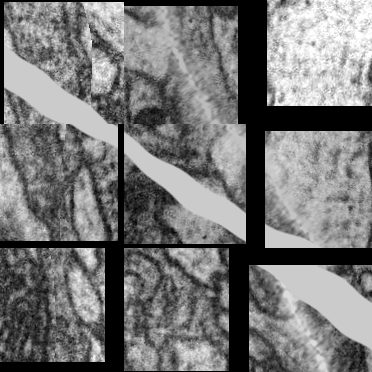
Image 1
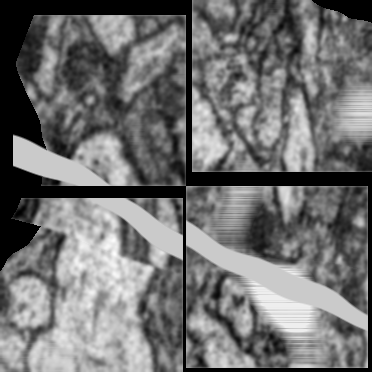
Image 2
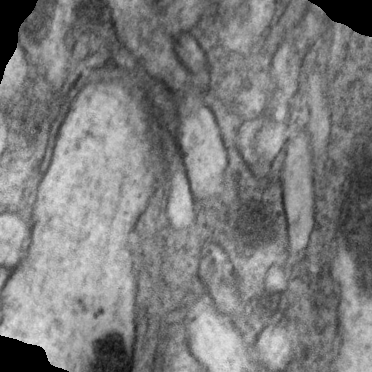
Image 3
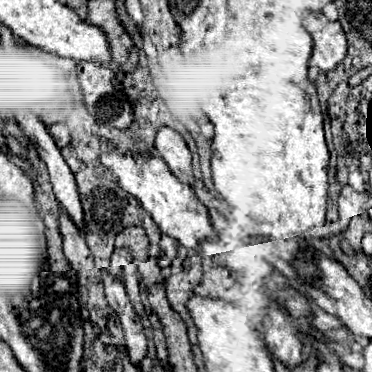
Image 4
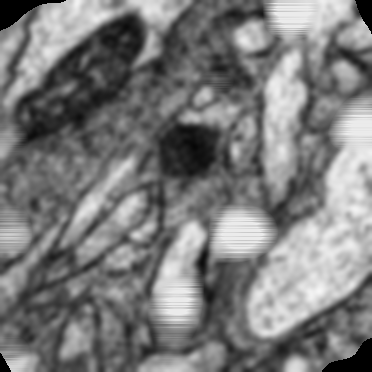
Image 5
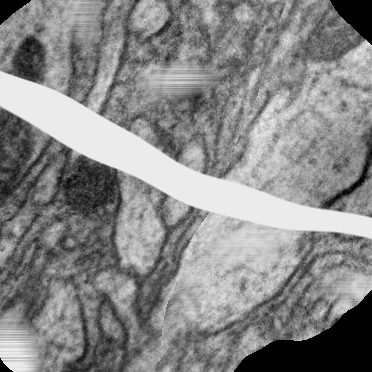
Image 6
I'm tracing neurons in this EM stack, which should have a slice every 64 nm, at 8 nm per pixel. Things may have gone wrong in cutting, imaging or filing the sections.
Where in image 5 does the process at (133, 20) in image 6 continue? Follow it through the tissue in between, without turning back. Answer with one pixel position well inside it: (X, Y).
(257, 34)

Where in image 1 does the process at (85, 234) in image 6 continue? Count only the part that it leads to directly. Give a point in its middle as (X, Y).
(136, 264)

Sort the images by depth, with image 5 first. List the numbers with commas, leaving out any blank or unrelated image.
5, 2, 3, 1, 4, 6

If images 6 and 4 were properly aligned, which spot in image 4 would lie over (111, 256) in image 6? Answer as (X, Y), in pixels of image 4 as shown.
(172, 244)

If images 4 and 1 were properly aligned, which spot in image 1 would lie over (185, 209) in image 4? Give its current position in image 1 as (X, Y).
(212, 238)

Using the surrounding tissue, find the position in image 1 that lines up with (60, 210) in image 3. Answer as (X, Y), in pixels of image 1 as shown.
(350, 88)

